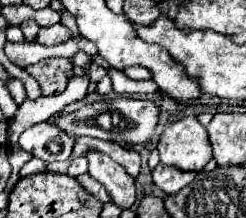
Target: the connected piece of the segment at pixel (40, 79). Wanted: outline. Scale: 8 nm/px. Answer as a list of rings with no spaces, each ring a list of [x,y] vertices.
[[[45,59],[27,67],[27,73],[41,85],[43,95],[59,95],[65,91],[69,77],[73,77],[73,63],[69,59]]]

